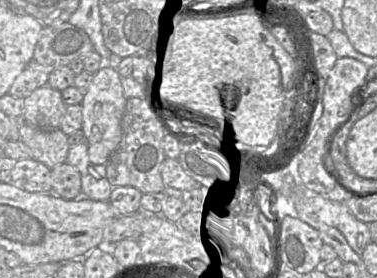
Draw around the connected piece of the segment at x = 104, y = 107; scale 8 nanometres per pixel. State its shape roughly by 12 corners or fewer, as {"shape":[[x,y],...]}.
{"shape":[[118,71],[95,73],[81,104],[93,165],[118,146],[125,102]]}

